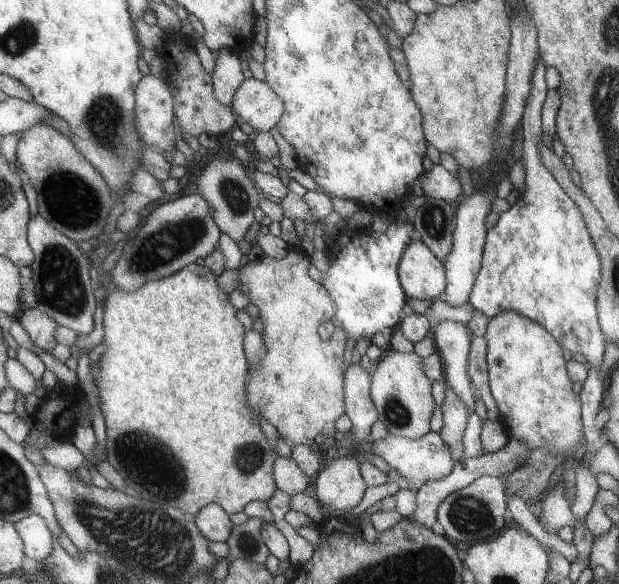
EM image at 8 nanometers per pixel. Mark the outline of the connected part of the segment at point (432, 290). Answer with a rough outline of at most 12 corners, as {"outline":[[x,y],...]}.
{"outline":[[421,240],[398,265],[411,299],[437,300],[447,287],[443,260]]}

